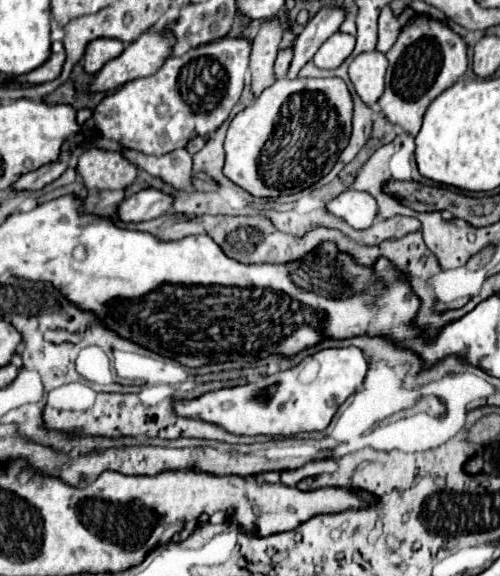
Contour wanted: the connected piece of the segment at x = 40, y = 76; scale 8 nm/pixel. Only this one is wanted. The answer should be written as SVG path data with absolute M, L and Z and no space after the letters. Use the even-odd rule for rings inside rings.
M53 42L49 60L47 60L41 68L37 68L37 70L25 74L25 76L19 76L17 80L19 80L19 82L31 82L31 84L43 84L43 82L55 80L55 78L61 74L61 68L63 68L63 64L65 64L65 58L67 58L67 56L65 56L63 42Z

